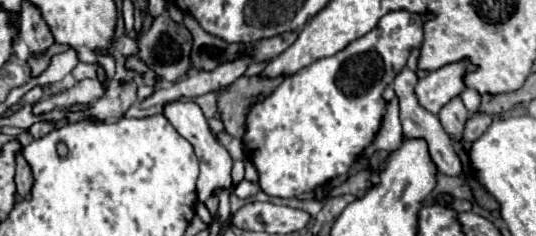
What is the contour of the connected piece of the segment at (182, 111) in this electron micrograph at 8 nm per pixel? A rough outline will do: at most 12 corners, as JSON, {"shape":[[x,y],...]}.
{"shape":[[195,102],[165,104],[165,118],[195,148],[197,196],[231,186],[229,152]]}

